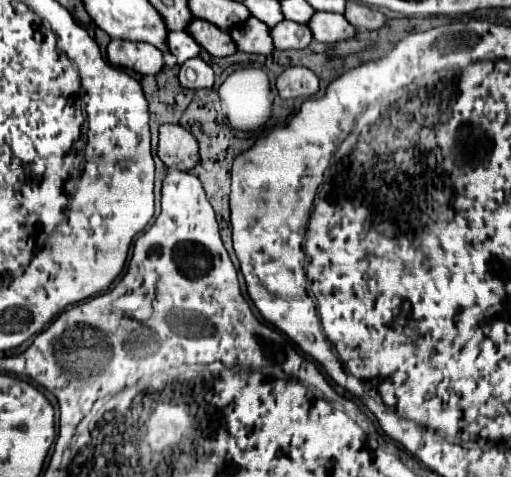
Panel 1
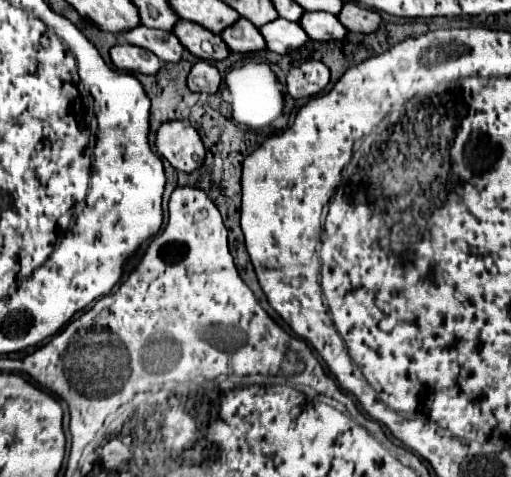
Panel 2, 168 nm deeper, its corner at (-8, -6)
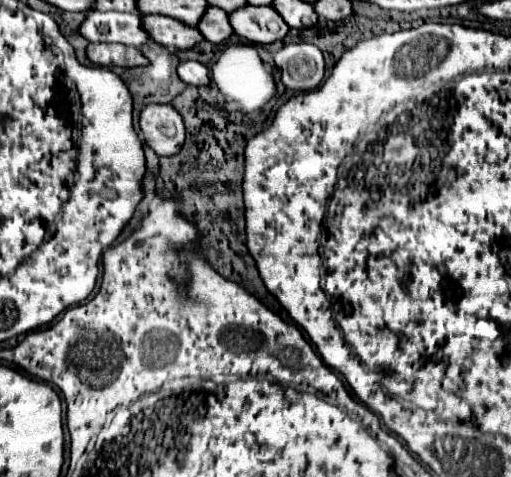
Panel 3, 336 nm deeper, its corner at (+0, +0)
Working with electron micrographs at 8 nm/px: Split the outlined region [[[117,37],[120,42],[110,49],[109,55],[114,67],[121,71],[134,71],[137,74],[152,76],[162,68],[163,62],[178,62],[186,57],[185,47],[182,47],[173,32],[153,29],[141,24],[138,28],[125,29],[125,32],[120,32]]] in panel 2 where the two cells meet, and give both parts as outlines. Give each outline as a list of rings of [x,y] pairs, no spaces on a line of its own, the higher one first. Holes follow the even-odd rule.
[[[138,25],[117,34],[120,41],[142,47],[157,55],[162,62],[178,62],[186,57],[185,47],[173,32]]]
[[[120,41],[110,49],[110,59],[114,67],[121,71],[136,72],[147,76],[156,75],[163,62],[154,53],[136,45]]]

